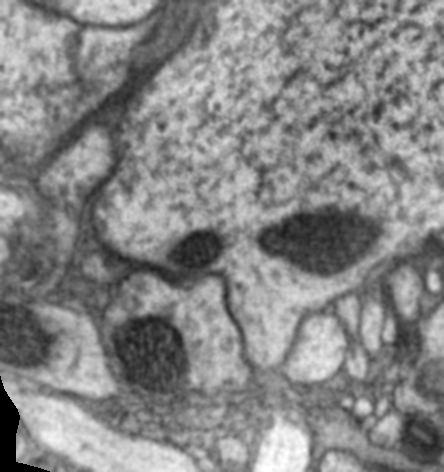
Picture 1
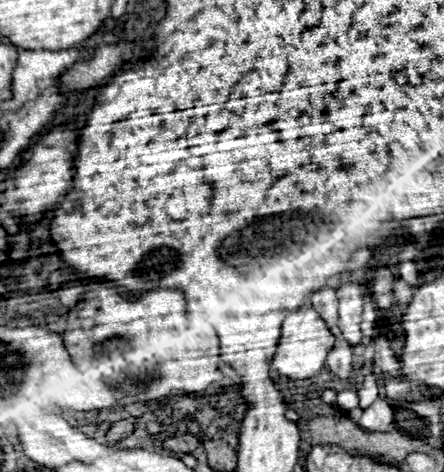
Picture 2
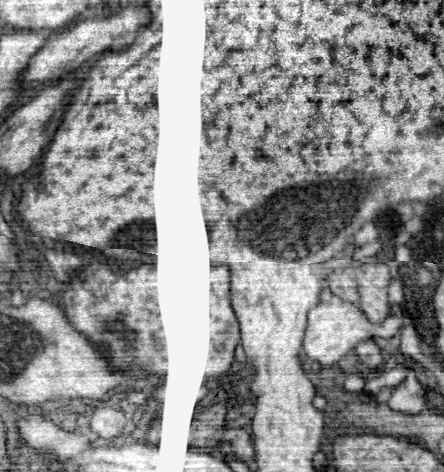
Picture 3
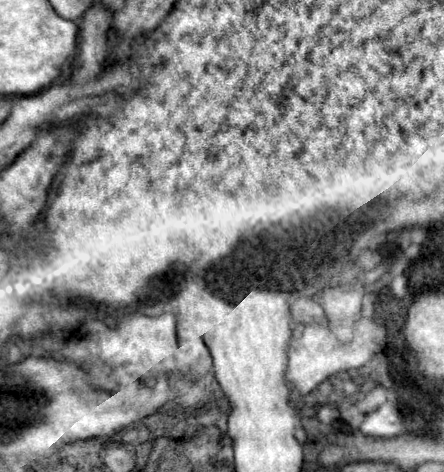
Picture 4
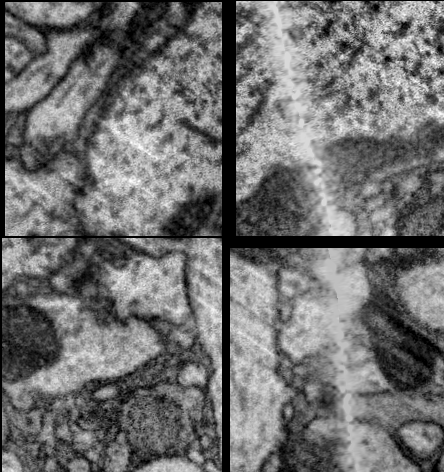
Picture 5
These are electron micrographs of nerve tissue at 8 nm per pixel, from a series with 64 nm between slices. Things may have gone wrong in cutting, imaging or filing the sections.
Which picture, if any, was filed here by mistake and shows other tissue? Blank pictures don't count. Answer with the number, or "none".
none

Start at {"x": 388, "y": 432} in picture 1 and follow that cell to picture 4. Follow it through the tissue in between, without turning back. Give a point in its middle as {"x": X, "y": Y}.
{"x": 386, "y": 422}

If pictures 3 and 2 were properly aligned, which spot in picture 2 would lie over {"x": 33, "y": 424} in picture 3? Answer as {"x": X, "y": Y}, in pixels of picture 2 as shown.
{"x": 46, "y": 433}

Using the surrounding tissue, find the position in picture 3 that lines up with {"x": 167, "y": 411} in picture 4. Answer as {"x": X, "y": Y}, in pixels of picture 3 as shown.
{"x": 156, "y": 373}

